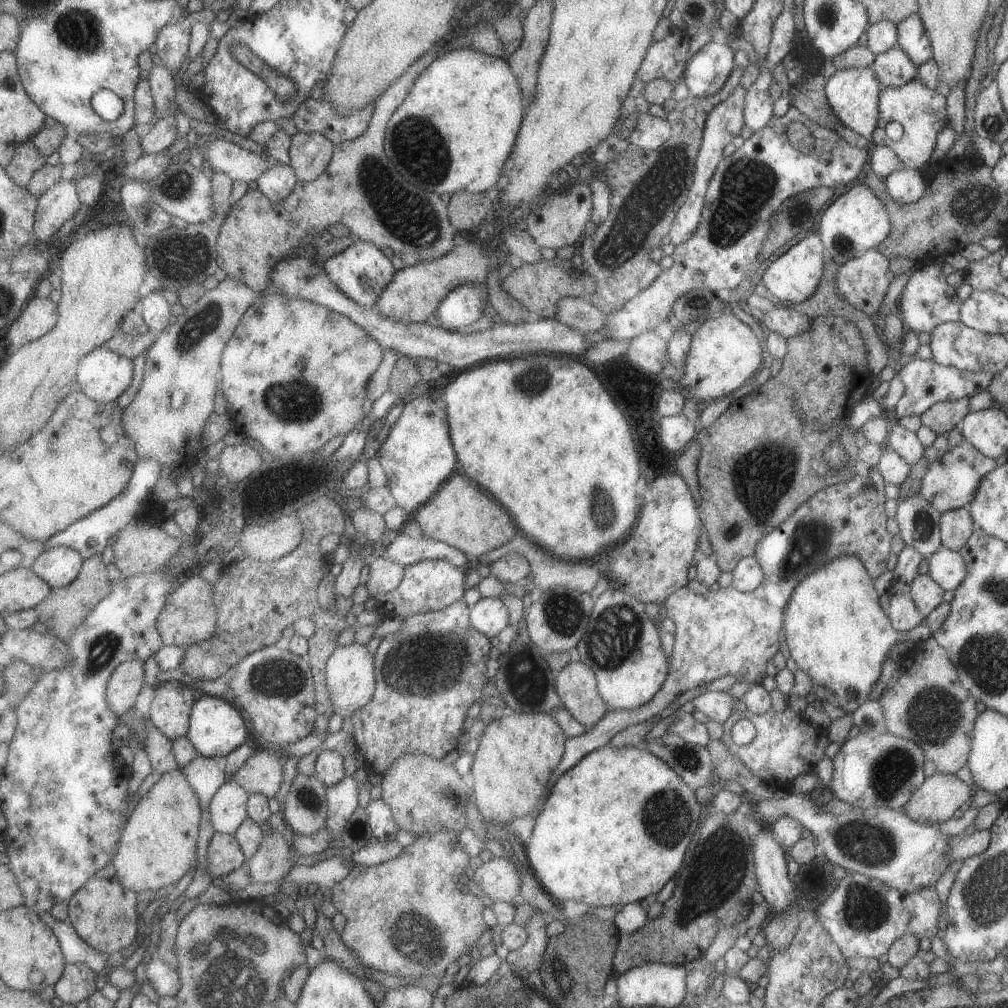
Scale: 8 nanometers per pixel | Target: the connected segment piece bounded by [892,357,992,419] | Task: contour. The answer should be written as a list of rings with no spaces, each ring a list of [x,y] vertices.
[[[916,357],[915,360],[902,366],[896,378],[902,382],[904,391],[895,403],[892,415],[900,419],[904,416],[920,416],[926,408],[941,401],[959,400],[983,392],[988,387],[992,374],[983,371],[971,372],[963,369],[943,368],[931,360]]]

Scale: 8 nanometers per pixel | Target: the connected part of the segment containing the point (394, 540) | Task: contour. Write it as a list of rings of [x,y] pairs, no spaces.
[[[403,532],[390,536],[386,542],[384,555],[404,567],[425,559],[443,559],[449,561],[449,564],[457,565],[458,567],[469,566],[470,564],[466,554],[463,554],[454,546],[429,539],[427,536],[414,539]]]

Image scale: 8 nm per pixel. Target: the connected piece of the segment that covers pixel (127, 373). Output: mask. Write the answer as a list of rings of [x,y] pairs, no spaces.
[[[99,347],[81,359],[78,388],[102,403],[115,403],[133,384],[135,364],[126,356]]]

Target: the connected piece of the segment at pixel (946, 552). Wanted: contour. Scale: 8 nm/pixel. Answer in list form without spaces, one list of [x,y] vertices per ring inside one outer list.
[[[942,544],[928,558],[928,575],[943,589],[955,590],[965,578],[966,568],[958,551]]]

